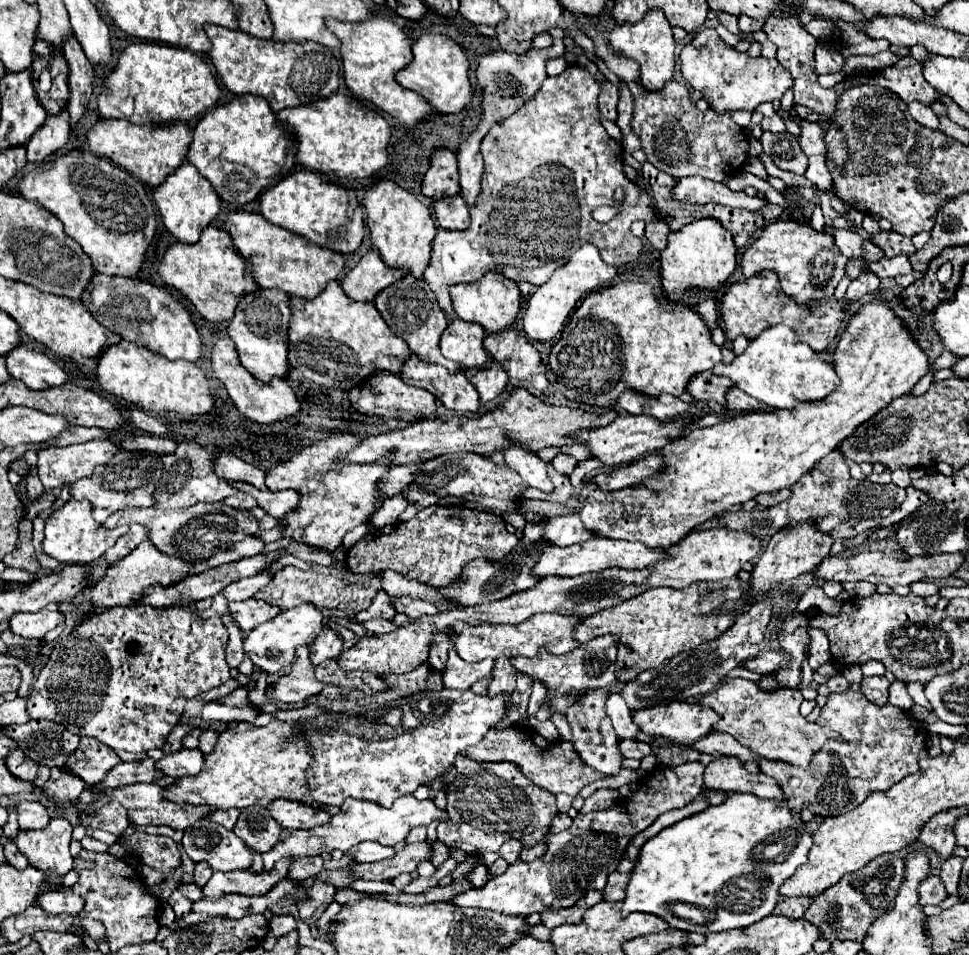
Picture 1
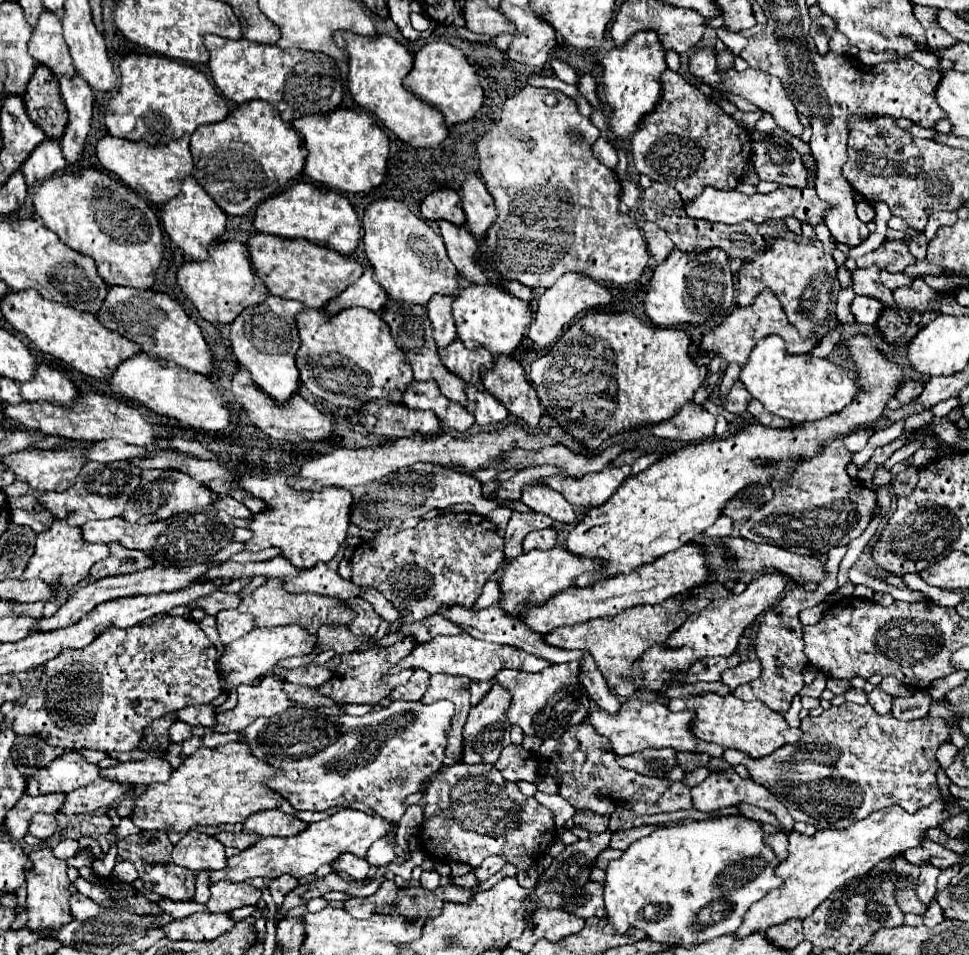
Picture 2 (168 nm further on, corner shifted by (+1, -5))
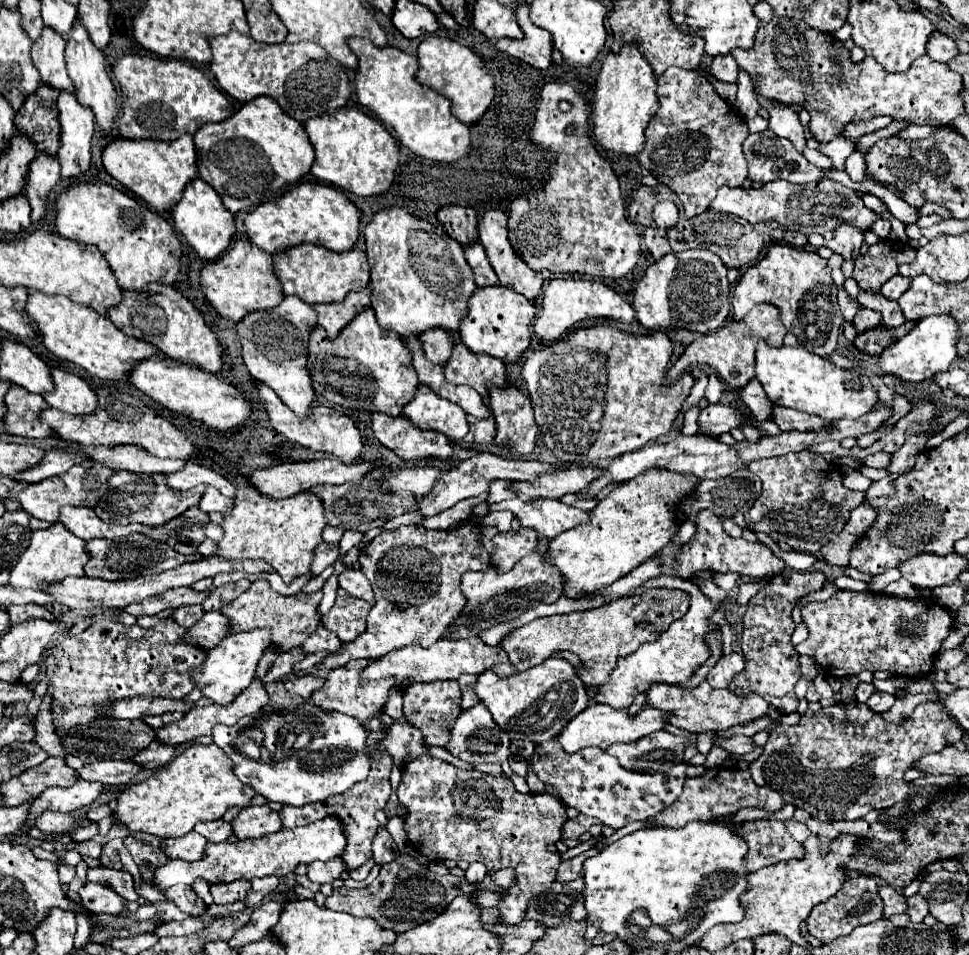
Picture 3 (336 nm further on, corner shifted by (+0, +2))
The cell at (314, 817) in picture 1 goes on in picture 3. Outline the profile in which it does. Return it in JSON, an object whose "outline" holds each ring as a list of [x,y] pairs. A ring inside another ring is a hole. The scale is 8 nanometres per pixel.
{"outline":[[[252,805],[238,813],[238,817],[232,821],[232,827],[238,839],[254,839],[280,831],[282,819],[278,811],[272,811],[268,805]]]}

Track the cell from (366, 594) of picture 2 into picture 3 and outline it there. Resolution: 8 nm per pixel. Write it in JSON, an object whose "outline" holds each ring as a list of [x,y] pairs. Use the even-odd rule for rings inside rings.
{"outline":[[[346,569],[342,575],[338,575],[338,585],[342,589],[346,589],[350,595],[364,599],[366,603],[374,605],[374,591],[372,585],[368,583],[368,577],[362,571],[354,571],[354,569]]]}

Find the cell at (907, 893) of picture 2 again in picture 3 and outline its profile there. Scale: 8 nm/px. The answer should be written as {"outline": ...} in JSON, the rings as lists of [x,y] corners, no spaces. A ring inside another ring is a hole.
{"outline":[[[880,885],[880,897],[884,899],[884,917],[908,911],[908,899],[902,893],[898,893],[894,887]]]}

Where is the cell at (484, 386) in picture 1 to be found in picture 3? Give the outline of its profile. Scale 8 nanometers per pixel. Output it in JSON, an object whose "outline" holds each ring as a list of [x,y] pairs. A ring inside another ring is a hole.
{"outline":[[[490,411],[490,415],[486,419],[476,419],[476,417],[468,417],[470,421],[470,431],[464,437],[466,443],[476,443],[476,445],[484,445],[484,443],[492,443],[494,435],[496,435],[496,423],[494,423],[494,415]]]}

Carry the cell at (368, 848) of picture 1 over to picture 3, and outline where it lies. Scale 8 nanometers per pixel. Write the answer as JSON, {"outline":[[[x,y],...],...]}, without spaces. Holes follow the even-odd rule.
{"outline":[[[336,857],[336,859],[330,859],[330,861],[320,861],[320,863],[310,863],[308,865],[308,877],[314,881],[314,883],[332,883],[334,879],[340,877],[340,873],[346,869],[346,863]]]}

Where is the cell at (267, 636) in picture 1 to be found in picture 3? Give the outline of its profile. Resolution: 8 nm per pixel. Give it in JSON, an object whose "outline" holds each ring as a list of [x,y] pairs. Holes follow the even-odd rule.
{"outline":[[[252,629],[246,633],[232,633],[224,637],[214,649],[208,651],[206,661],[200,669],[194,669],[192,679],[196,681],[196,687],[202,689],[204,697],[210,697],[218,705],[228,705],[236,699],[236,695],[252,683],[256,677],[256,667],[266,649],[272,645],[272,631],[270,629]]]}

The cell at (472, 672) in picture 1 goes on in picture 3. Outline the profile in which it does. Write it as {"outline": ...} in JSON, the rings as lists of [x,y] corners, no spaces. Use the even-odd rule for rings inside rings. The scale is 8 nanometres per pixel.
{"outline":[[[432,681],[432,683],[414,683],[404,689],[404,715],[420,727],[428,745],[444,747],[450,741],[450,729],[457,717],[462,713],[462,691],[458,681]]]}

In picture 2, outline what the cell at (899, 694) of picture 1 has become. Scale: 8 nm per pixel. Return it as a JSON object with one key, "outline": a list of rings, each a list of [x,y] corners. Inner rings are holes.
{"outline":[[[917,690],[913,696],[909,698],[895,698],[893,700],[893,718],[897,720],[915,720],[915,718],[923,718],[929,712],[929,704],[931,698],[927,692]]]}

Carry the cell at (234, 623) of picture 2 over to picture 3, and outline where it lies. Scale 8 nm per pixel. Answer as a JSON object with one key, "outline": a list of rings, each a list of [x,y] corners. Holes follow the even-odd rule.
{"outline":[[[218,609],[208,611],[192,629],[188,629],[186,641],[192,641],[194,645],[200,645],[204,649],[212,649],[230,633],[230,619]]]}

